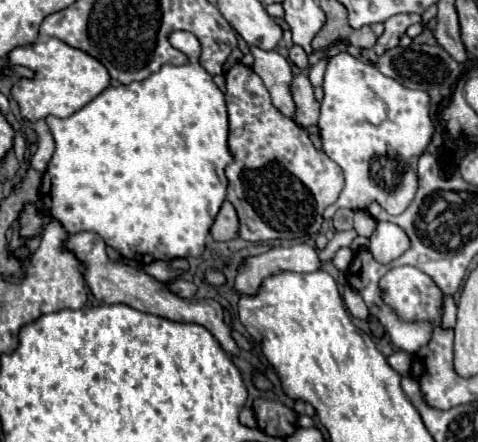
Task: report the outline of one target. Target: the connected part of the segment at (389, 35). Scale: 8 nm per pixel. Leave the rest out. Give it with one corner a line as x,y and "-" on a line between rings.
408,13
408,15
394,15
394,17
390,17
390,19
384,23
384,27
386,27
384,35
378,37
378,41
376,41
376,45
374,45
376,55
382,55
382,53
386,53
388,49
396,47
396,45
400,43
402,35
406,33
406,29
408,29
410,25
414,25
414,23
420,23
420,15

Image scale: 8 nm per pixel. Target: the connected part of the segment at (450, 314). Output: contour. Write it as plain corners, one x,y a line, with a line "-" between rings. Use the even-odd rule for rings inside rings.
452,296
444,298
444,313
442,316
442,327
453,329
456,324
457,307

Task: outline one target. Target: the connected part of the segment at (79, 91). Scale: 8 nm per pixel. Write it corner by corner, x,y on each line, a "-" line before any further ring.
44,39
44,41
36,41
28,47
18,47
10,53
10,63
12,65
26,65
36,73
34,79
16,79
12,83
12,97
18,101
22,117
32,121
32,123
46,119
48,115
70,117
72,113
82,109
86,103
90,103
96,95
100,95
110,85
110,73
100,61
96,61
92,55
88,55
82,49
76,49
60,39

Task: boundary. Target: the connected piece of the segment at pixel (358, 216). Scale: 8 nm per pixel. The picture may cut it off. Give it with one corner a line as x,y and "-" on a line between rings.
356,211
354,213
354,229
360,233
360,235
372,235
372,231
376,229
376,221
374,217
368,213
368,211

